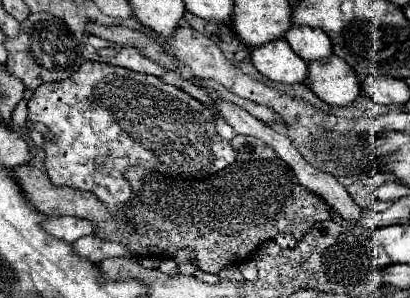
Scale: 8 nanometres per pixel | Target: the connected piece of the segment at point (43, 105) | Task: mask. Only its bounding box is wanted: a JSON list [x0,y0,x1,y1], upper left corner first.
[27,61,235,219]

